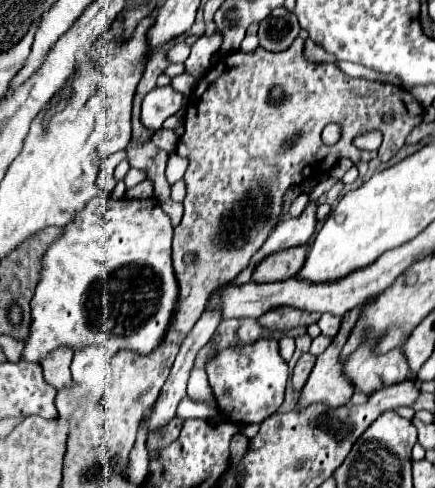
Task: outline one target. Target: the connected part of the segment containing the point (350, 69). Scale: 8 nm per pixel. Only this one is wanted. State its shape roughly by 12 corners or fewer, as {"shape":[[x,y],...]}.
{"shape":[[335,62],[347,76],[377,80],[375,72],[367,72],[361,64]]}

